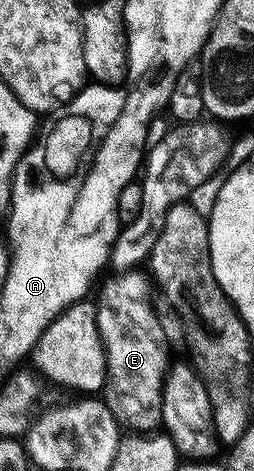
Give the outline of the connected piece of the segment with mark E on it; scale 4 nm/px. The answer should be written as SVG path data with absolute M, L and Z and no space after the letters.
M136 269L114 274L114 278L100 289L95 312L107 354L107 408L124 428L135 433L151 433L163 421L163 376L169 358L163 349L165 336L158 324L156 310L151 309L145 299L148 276L141 272Z

